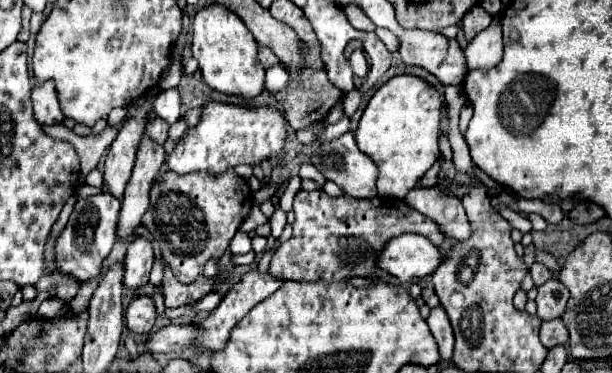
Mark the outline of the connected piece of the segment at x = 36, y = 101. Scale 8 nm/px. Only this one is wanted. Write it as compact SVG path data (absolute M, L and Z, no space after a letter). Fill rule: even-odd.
M47 80L45 84L35 86L31 90L31 102L33 102L35 120L39 124L49 126L49 124L63 122L63 112L61 112L59 102L57 102L57 90L55 90L55 84L51 80Z

